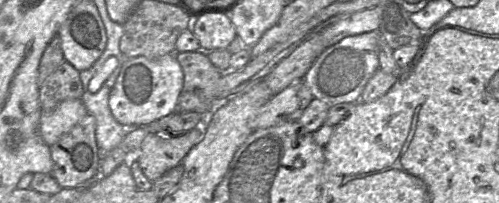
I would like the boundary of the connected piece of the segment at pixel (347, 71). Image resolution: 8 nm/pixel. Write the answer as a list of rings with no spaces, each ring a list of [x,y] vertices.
[[[371,31],[345,37],[337,44],[325,49],[303,78],[315,99],[333,106],[339,103],[355,104],[360,101],[363,90],[379,69],[379,39],[381,33]]]

